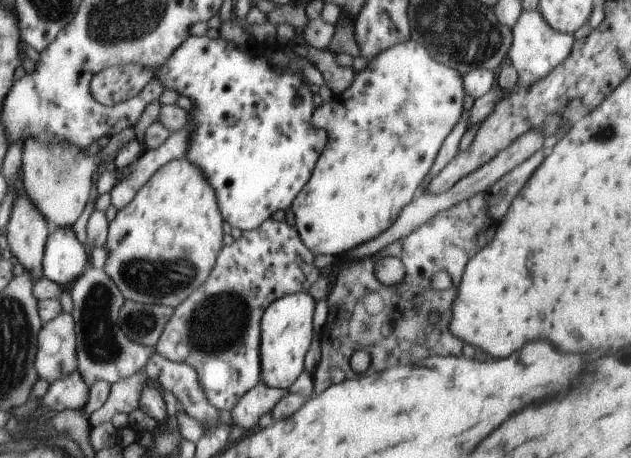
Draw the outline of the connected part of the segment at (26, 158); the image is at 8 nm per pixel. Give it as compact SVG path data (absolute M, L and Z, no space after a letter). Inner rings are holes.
M134 128L124 129L110 137L107 146L95 157L90 157L84 148L71 142L58 142L51 146L35 138L25 139L21 156L22 185L51 228L74 226L90 197L92 173L97 171L100 163L114 162L117 152L134 138Z

